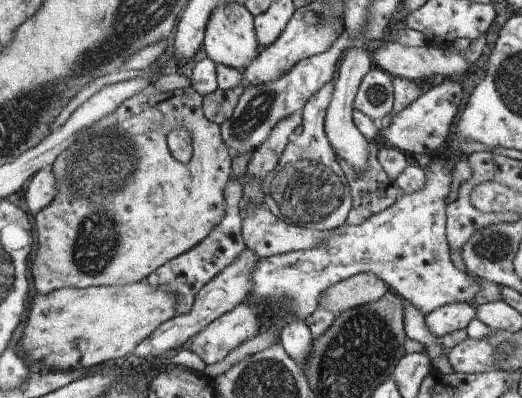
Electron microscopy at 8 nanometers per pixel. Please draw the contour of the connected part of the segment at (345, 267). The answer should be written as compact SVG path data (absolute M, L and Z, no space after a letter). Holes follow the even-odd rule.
M441 156L435 159L431 166L427 166L425 174L427 182L417 192L404 193L389 208L369 217L363 224L349 225L347 223L331 230L332 235L327 241L320 243L315 248L306 251L295 251L284 255L273 255L264 258L257 263L254 275L252 276L253 288L248 300L257 302L264 308L269 325L279 324L279 334L282 328L291 320L305 320L317 308L319 298L331 285L344 281L357 273L371 273L377 278L388 283L389 289L396 290L408 302L412 302L425 317L435 309L451 303L475 303L475 294L479 292L477 276L471 273L461 272L451 264L449 258L448 238L445 238L445 208L447 196L451 192L451 170L445 168L449 162ZM272 302L281 302L279 306L285 310L287 322L277 322L271 315Z

